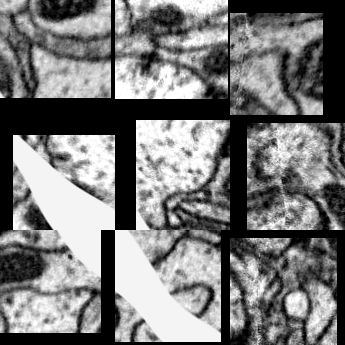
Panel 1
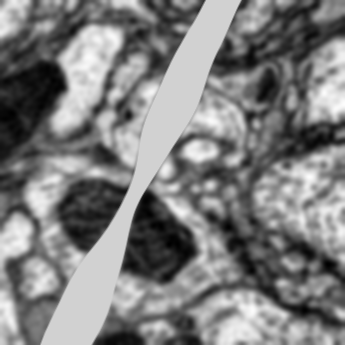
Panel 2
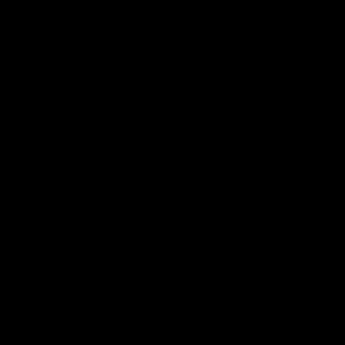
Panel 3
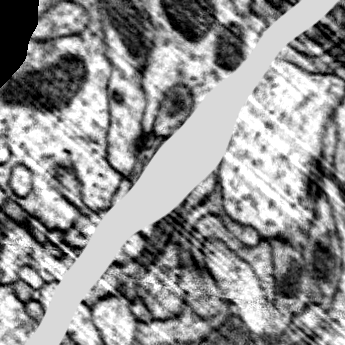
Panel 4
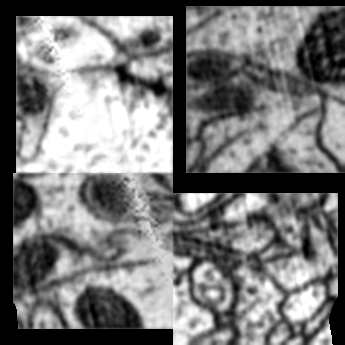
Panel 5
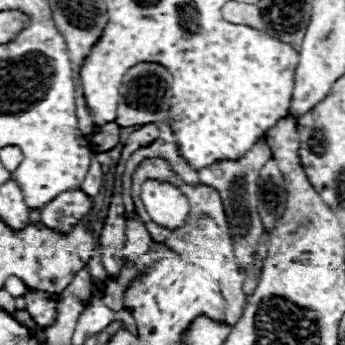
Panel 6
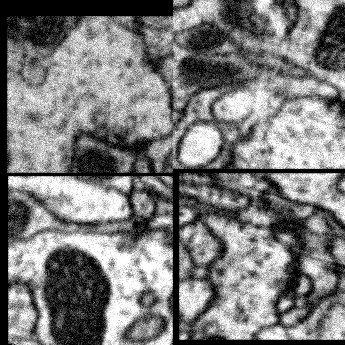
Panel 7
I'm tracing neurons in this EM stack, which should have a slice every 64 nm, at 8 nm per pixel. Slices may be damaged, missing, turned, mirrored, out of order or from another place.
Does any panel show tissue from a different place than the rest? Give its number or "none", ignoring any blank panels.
2

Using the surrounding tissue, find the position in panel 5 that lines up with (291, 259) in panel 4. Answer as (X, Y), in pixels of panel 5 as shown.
(218, 100)

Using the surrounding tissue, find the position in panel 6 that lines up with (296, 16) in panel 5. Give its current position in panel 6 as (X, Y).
(318, 296)

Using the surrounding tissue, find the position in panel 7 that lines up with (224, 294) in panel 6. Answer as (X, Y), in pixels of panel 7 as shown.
(305, 98)

